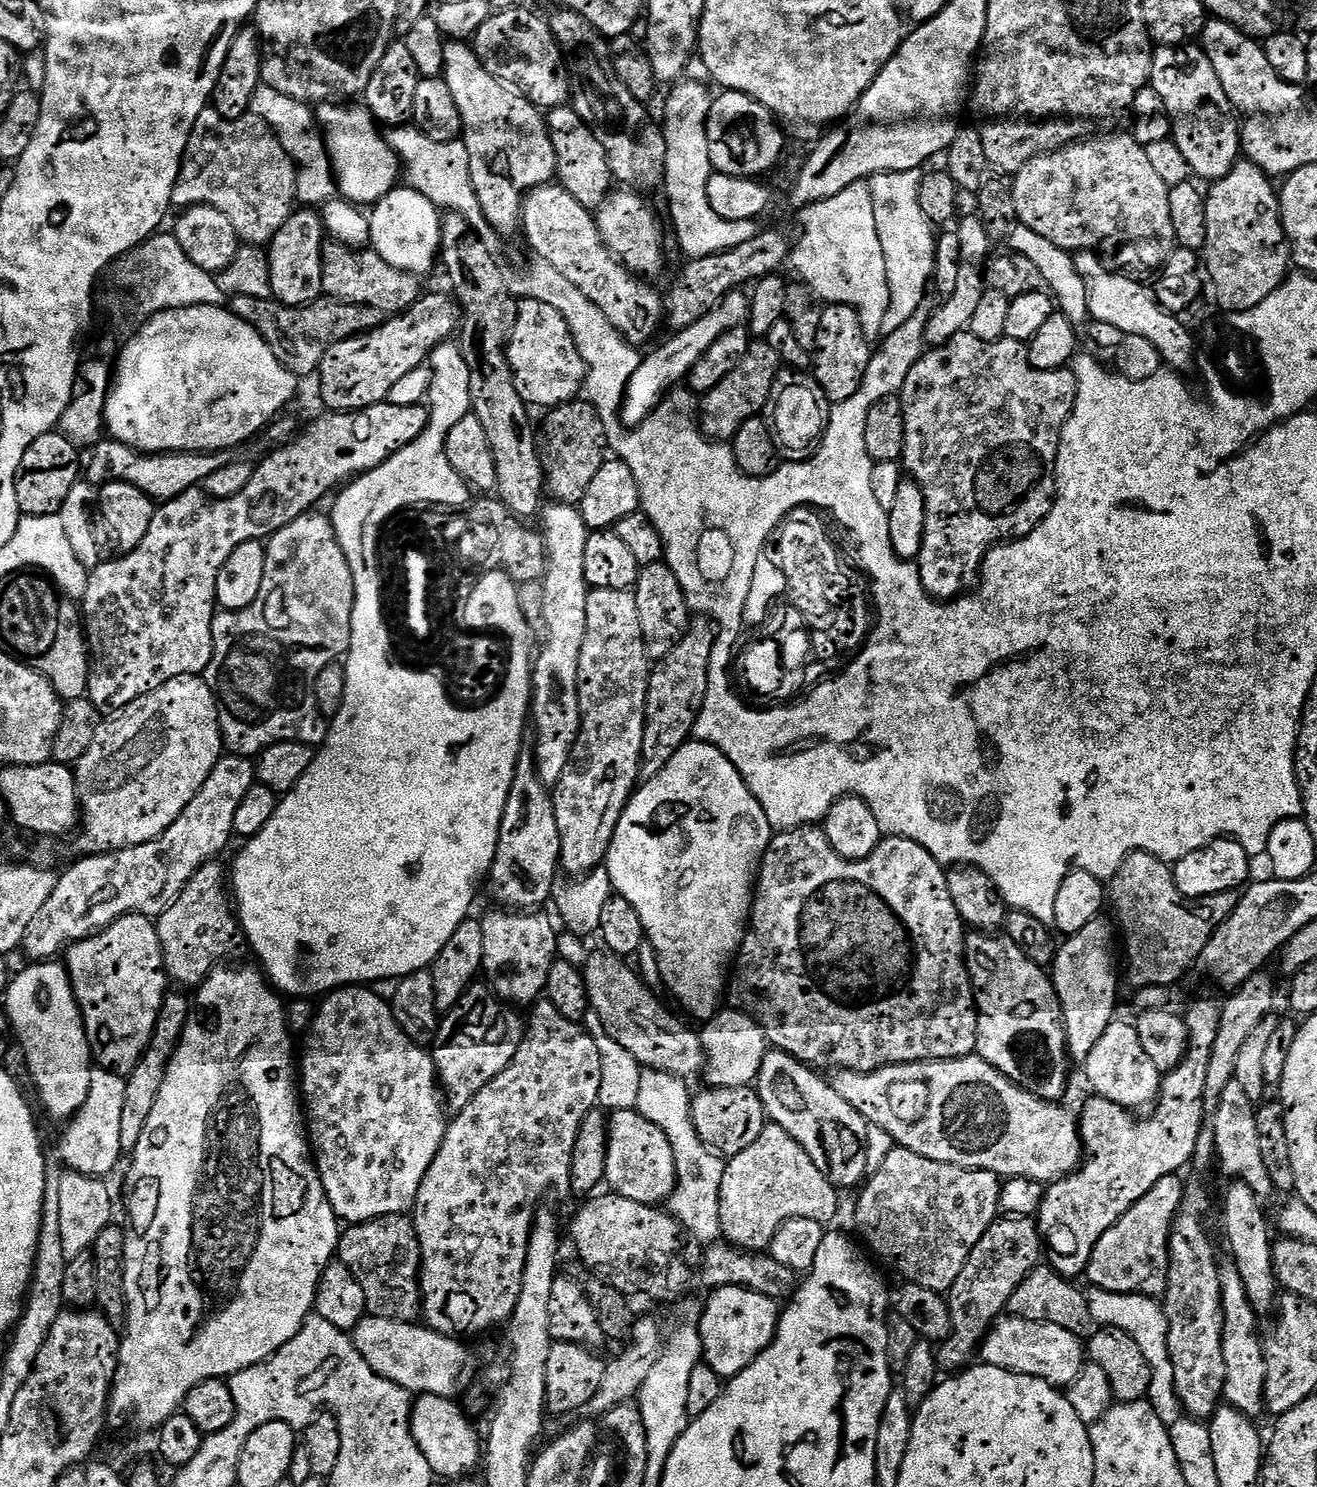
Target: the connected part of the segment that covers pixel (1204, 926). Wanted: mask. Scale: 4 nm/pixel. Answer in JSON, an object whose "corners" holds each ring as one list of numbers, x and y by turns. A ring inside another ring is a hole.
{"corners":[[1131,852,1122,862,1122,866,1118,866,1110,882,1110,908,1116,911,1115,923,1118,925,1119,935,1120,932,1124,935,1124,952,1128,955,1128,980,1133,984,1133,989,1176,986,1199,961,1206,942,1210,942,1218,926,1222,926,1222,922,1226,922,1226,918,1234,914,1240,897,1241,893,1233,890,1201,900,1186,898,1174,882,1169,861,1160,860,1149,852]]}

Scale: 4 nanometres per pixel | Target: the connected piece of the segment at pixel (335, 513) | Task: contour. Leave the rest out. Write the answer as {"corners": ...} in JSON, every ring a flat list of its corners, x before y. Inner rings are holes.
{"corners":[[447,340,433,350,428,359,428,367,431,370,431,382,426,401,427,407,430,409,426,430,422,430,422,434,418,438,414,438,414,442,410,442,405,448,395,452,389,460,382,462,374,470,365,472,363,476,355,477,339,493,341,496,337,498,336,505,330,509,332,525,336,531,338,542,346,554,346,562,354,562,360,558,360,552,358,552,360,546,364,550,368,550,372,546,372,535,376,527,380,525,382,517,388,516,389,510,398,507,402,502,411,499,458,502,466,499,466,494,470,490,469,485,465,484,462,477,456,473,454,466,450,466,450,458,446,458,444,453,444,440,450,434,450,430,454,430,457,422,462,422,462,418,466,418,472,412,470,366,467,357,455,341]]}

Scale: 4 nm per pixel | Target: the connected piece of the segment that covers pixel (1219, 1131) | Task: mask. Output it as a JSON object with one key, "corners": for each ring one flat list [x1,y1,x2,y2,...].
{"corners":[[1232,1080,1230,1086,1226,1086,1226,1090,1222,1092,1222,1102,1211,1119,1210,1127,1216,1134,1218,1168,1220,1164,1221,1170,1232,1176,1228,1178,1250,1186,1250,1190,1254,1190,1256,1196,1267,1198,1268,1195,1273,1195,1274,1189,1270,1182,1270,1174,1266,1170,1266,1162,1262,1162,1256,1109,1257,1105,1252,1104,1250,1098,1246,1098,1242,1086,1238,1086,1238,1082]]}

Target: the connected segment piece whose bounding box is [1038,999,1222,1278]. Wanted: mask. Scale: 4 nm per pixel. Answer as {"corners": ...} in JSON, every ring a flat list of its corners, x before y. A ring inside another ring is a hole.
{"corners":[[1218,999,1216,1000,1196,1000,1189,1006,1188,1012,1184,1016,1184,1021,1188,1027,1188,1053,1184,1056,1180,1065,1175,1068,1173,1072,1167,1073,1162,1080,1162,1091,1155,1101,1152,1113,1149,1114,1145,1120,1135,1120,1133,1113,1127,1108,1118,1106,1114,1102,1110,1102,1106,1098,1097,1096,1095,1094,1089,1095,1089,1100,1085,1102,1084,1109,1078,1112,1078,1123,1080,1125,1080,1143,1082,1145,1082,1163,1075,1172,1065,1176,1063,1180,1058,1180,1047,1185,1044,1201,1038,1213,1038,1227,1043,1240,1046,1245,1046,1256,1050,1259,1050,1267,1060,1276,1069,1278,1083,1277,1088,1270,1088,1263,1090,1262,1090,1254,1094,1250,1094,1246,1098,1242,1098,1238,1102,1238,1102,1234,1106,1234,1106,1230,1110,1230,1118,1222,1118,1218,1122,1218,1122,1214,1126,1214,1126,1210,1130,1210,1130,1206,1134,1206,1134,1202,1141,1200,1144,1195,1149,1192,1154,1186,1154,1182,1162,1182,1162,1178,1167,1176,1175,1176,1181,1170,1179,1168,1188,1168,1192,1162,1192,1155,1194,1154,1194,1146,1198,1146,1198,1134,1206,1126,1206,1113,1204,1111,1204,1095,1206,1094,1206,1073,1210,1067,1210,1050,1214,1050,1214,1038,1218,1038,1218,1026,1220,1025,1222,1004]]}

